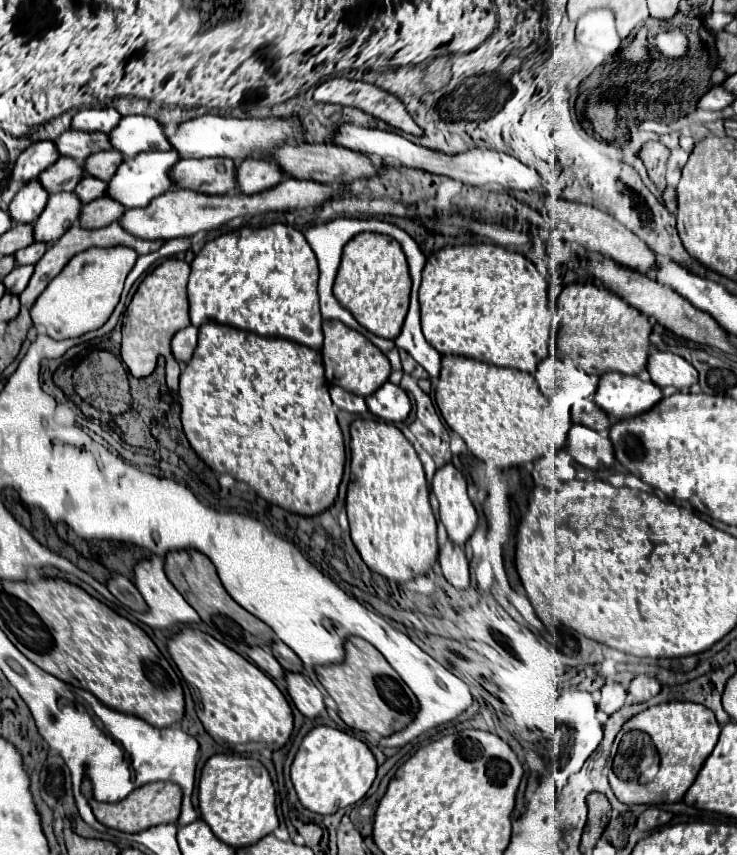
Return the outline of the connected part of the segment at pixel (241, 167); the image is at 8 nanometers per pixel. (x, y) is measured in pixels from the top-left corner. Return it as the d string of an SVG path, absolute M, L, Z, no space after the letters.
M246 158L236 160L238 164L238 186L242 194L256 194L262 190L268 190L270 186L276 186L284 178L284 170L272 160L264 158Z

